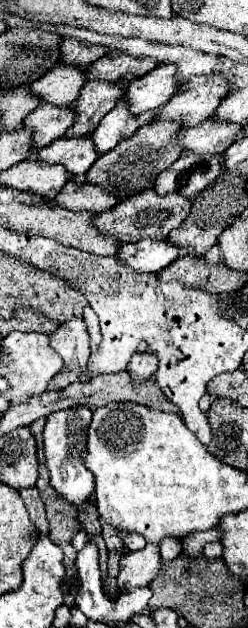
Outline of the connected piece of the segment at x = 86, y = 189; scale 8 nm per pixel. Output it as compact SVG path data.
M68 182L60 190L60 194L54 198L54 202L56 202L56 206L66 208L66 210L74 210L74 212L86 210L86 212L98 214L102 210L112 208L118 200L110 192L106 192L98 186L92 186L86 182L80 182L80 184Z

